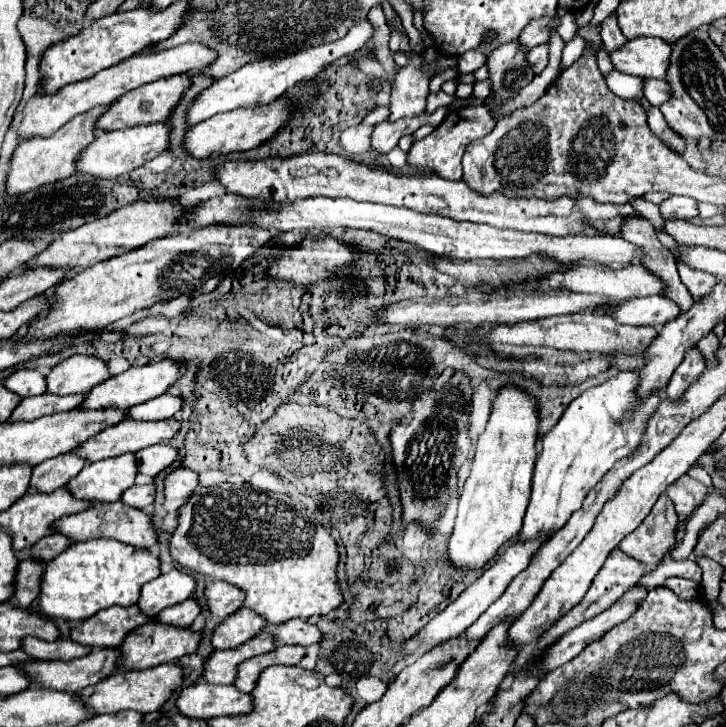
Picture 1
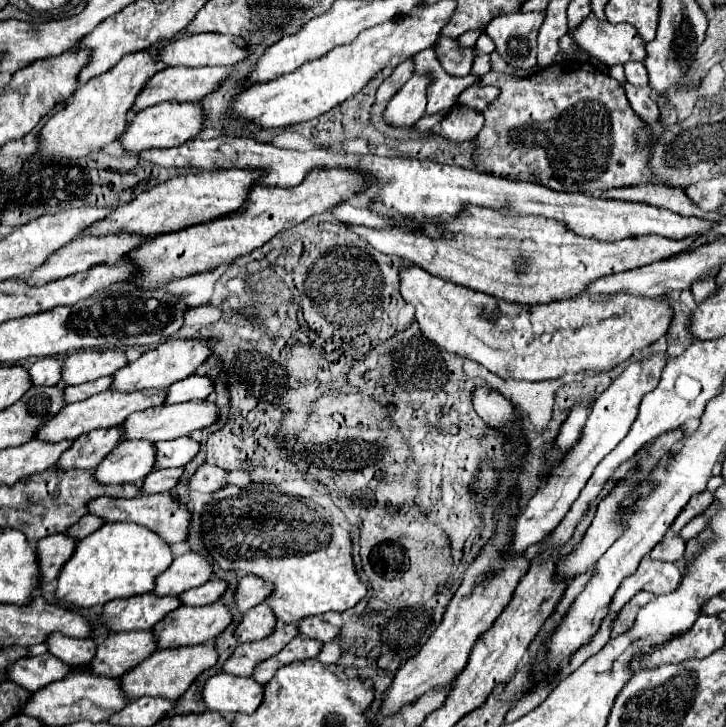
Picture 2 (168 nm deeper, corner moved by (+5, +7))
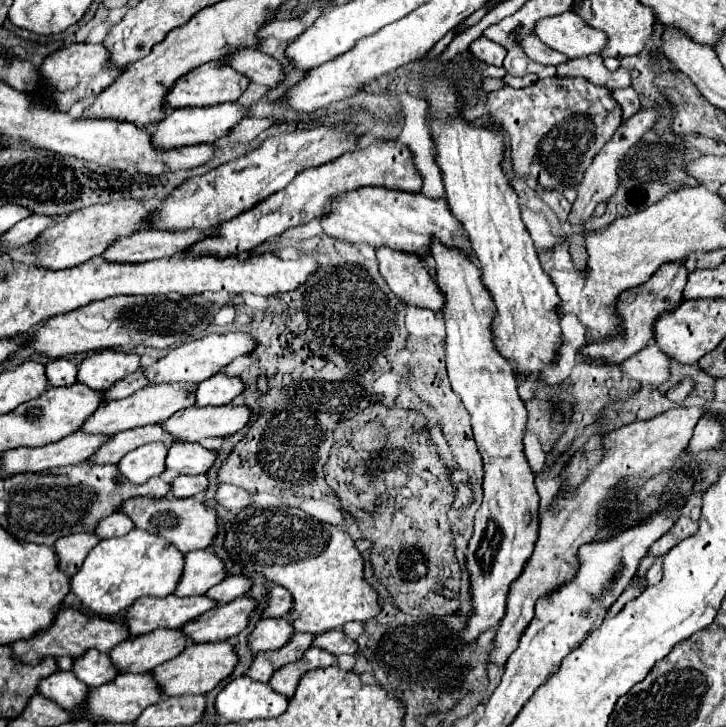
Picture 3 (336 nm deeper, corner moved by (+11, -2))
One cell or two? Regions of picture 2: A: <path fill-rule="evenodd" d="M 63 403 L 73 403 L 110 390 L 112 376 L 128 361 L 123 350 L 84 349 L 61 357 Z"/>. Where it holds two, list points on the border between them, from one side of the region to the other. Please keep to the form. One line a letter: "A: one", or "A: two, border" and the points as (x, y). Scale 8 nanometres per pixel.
A: two, border (111, 376), (101, 376), (80, 384), (64, 385)

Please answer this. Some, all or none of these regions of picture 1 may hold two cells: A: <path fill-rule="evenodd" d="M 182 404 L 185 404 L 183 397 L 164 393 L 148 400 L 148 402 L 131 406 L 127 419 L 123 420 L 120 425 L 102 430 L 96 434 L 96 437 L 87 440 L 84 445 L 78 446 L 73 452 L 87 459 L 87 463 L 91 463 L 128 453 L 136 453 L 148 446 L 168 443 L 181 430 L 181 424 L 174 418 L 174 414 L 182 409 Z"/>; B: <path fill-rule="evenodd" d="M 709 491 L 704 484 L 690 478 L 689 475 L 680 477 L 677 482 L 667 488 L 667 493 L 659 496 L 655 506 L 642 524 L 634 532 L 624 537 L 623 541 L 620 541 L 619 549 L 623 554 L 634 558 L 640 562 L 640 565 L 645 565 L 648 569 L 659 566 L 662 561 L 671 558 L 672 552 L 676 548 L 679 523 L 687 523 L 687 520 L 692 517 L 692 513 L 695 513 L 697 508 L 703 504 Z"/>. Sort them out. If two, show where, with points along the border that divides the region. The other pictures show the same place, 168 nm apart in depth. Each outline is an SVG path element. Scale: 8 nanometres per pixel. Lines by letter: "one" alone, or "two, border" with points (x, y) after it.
A: two, border (127, 418), (132, 417), (142, 420), (168, 420), (173, 418)
B: two, border (667, 493), (666, 495), (673, 505), (676, 517), (680, 521)

